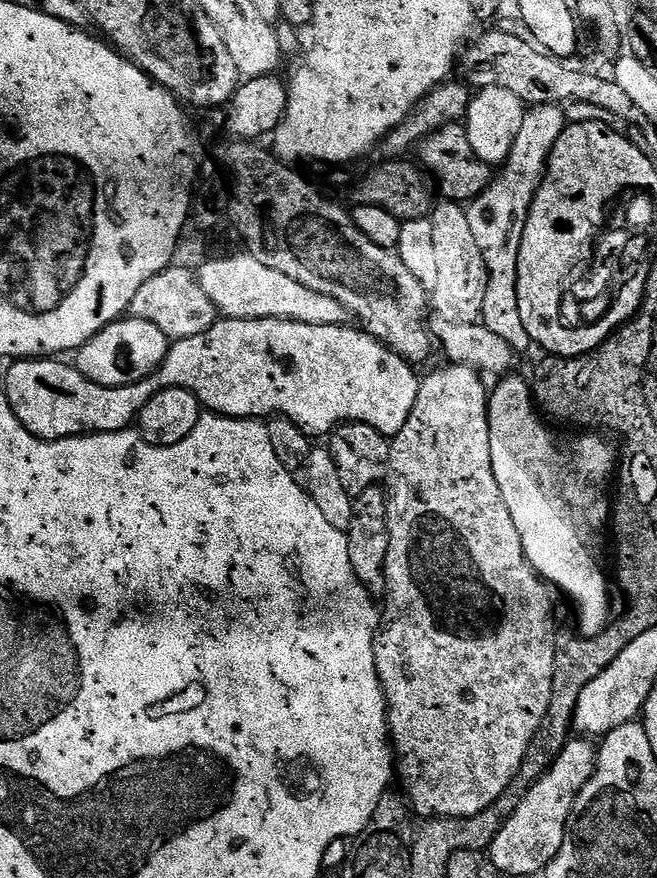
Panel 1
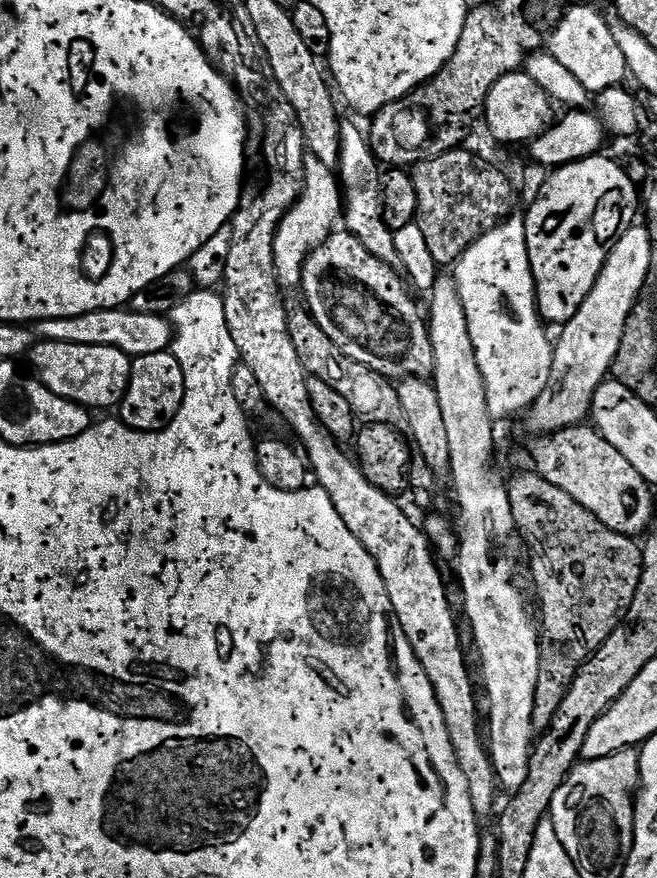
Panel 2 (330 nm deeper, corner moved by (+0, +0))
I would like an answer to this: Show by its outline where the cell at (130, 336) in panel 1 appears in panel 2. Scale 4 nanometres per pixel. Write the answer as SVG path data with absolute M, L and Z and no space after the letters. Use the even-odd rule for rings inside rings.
M41 339L33 343L30 361L36 367L35 375L51 392L80 404L89 410L115 409L124 399L133 357L114 346L78 346L74 342L54 342Z

